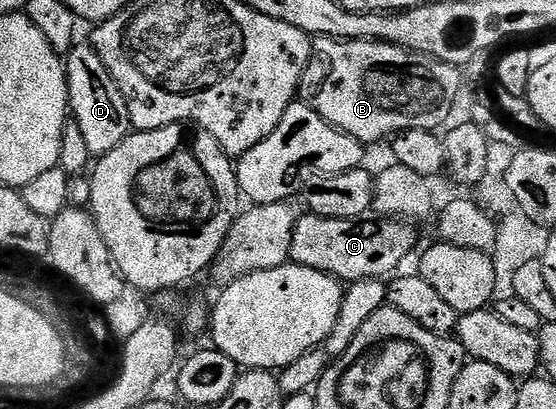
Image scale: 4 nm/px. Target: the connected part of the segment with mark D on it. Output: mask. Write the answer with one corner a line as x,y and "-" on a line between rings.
80,43
66,57
68,74
68,103
71,116
82,127
82,135
86,135
86,147
90,147
93,158
99,159
104,154
114,151
128,138
132,129
132,120
126,99
114,83
114,75
102,63
98,51
91,44

